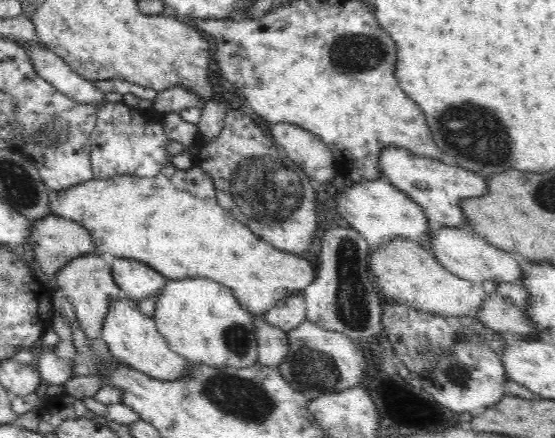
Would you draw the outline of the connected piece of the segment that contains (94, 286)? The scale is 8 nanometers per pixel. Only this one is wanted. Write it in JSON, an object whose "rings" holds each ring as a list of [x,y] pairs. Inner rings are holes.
{"rings":[[[87,254],[70,260],[56,276],[56,284],[74,306],[79,326],[89,338],[100,336],[103,322],[111,304],[125,298],[111,272],[111,258],[104,255]]]}

